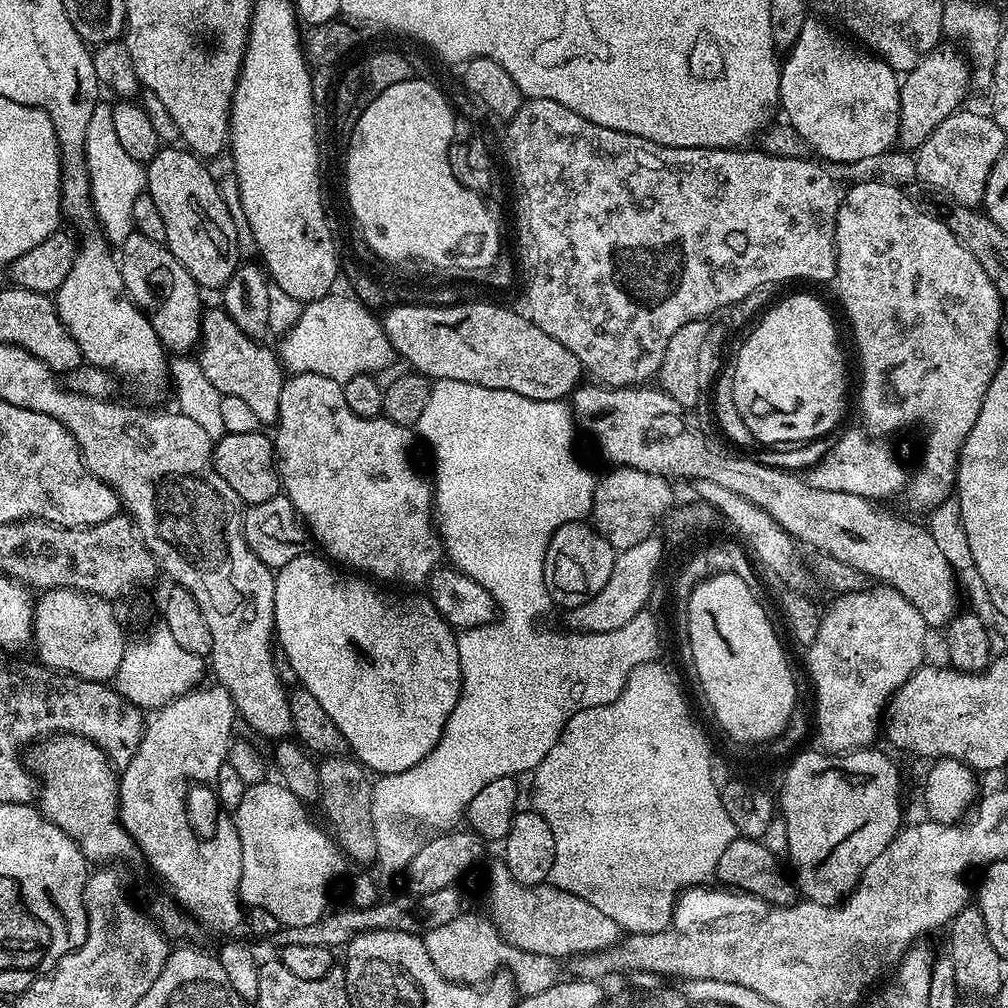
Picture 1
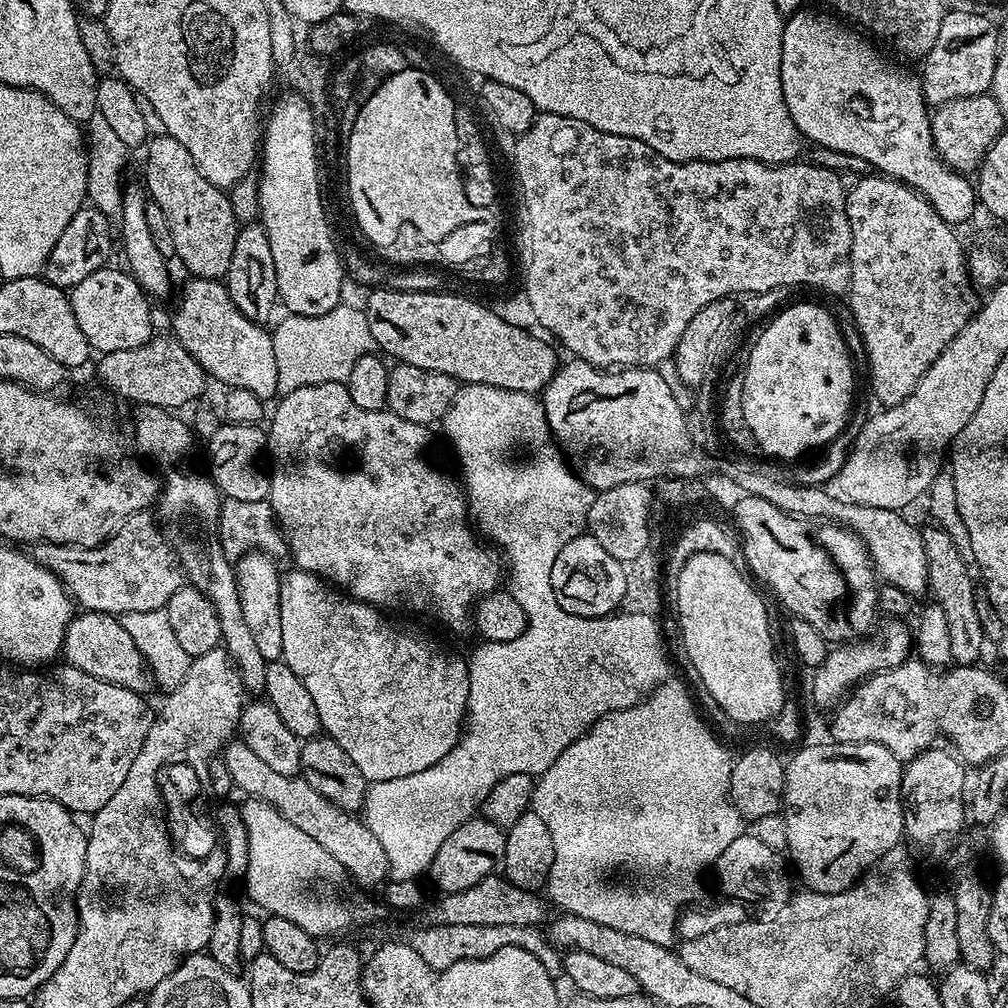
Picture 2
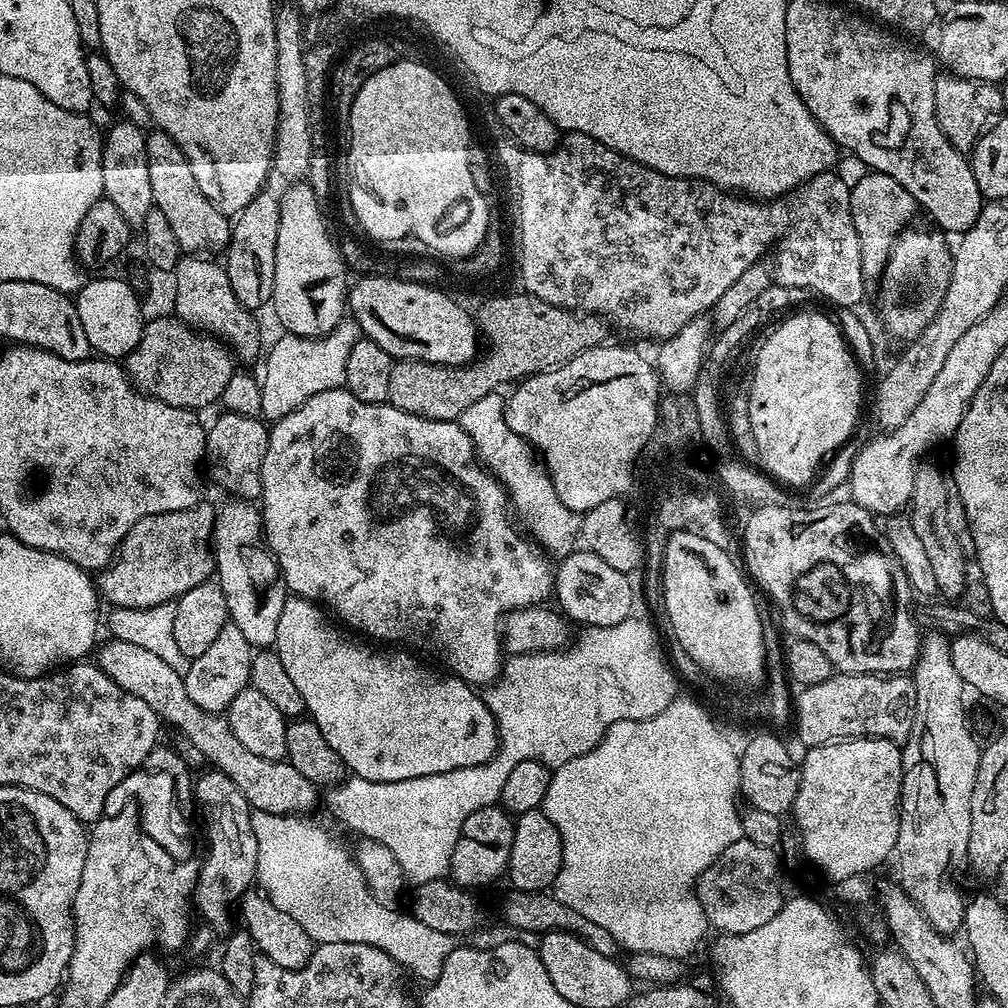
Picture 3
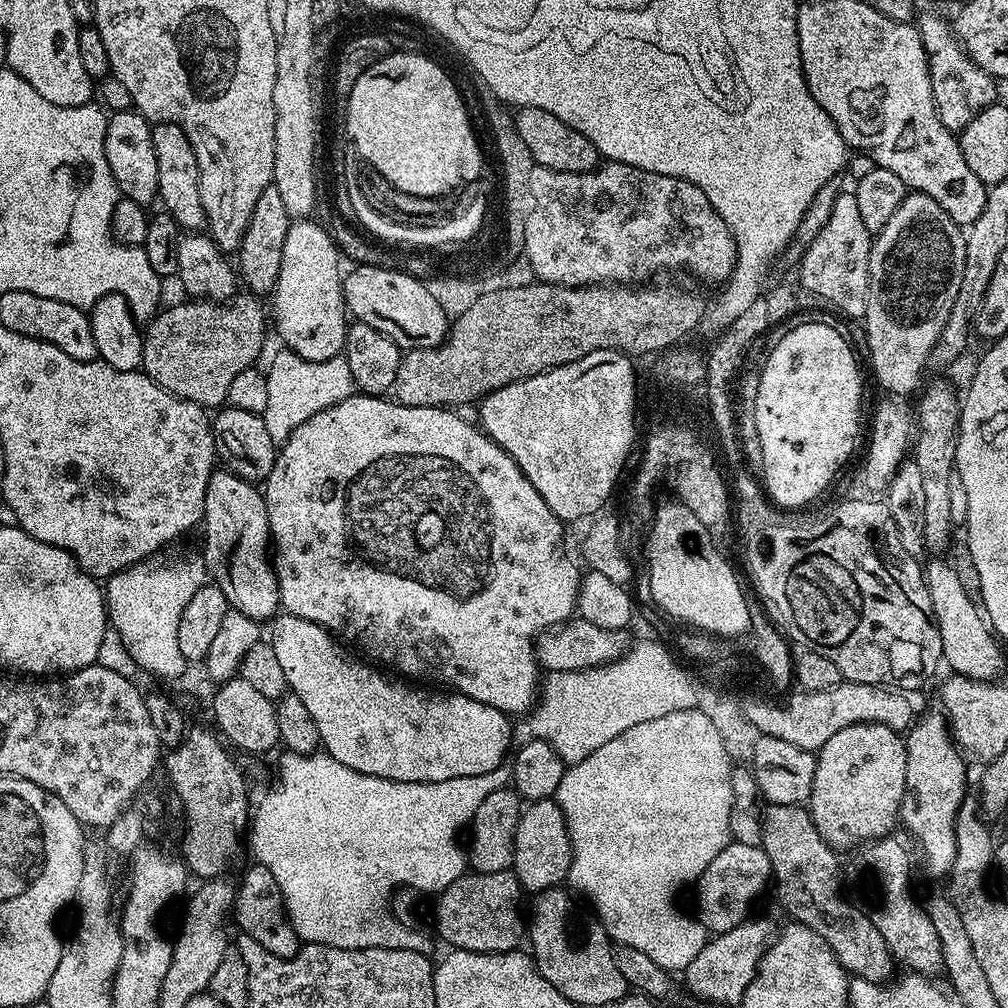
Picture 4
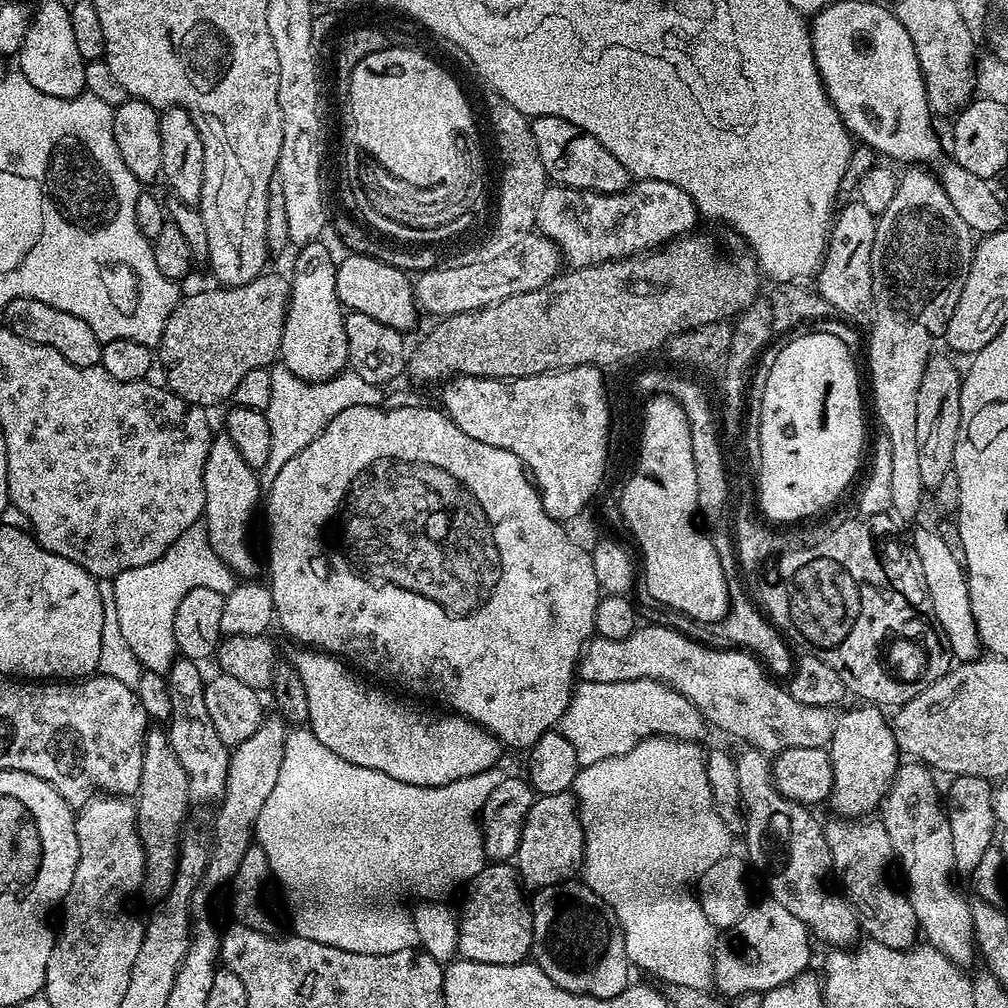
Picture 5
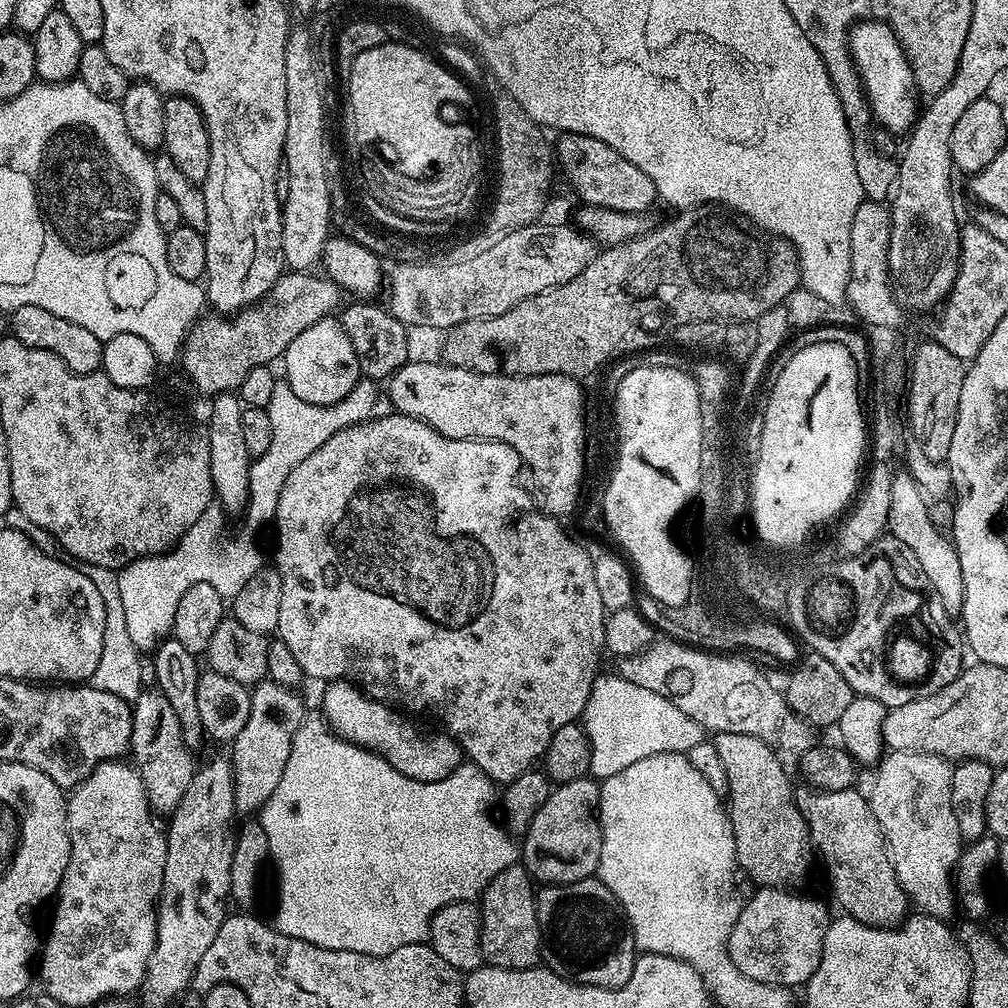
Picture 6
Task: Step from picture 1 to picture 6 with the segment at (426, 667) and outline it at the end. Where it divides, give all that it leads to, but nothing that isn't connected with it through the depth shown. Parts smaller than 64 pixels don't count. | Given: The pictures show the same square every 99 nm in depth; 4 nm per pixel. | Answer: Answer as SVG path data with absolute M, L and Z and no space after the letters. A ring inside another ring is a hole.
M337 680L325 688L328 689L324 692L322 715L332 731L352 744L369 748L382 758L386 758L386 762L390 762L394 770L406 774L406 778L434 782L449 776L462 763L460 747L447 731L423 732L412 721L415 719L365 694L357 685L347 680Z

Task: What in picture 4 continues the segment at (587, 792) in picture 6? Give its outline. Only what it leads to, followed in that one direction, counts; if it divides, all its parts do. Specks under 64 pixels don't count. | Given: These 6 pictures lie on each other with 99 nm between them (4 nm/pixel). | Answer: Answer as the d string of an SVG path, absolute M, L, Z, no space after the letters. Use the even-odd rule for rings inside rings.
M555 799L531 801L521 811L514 838L514 858L511 871L515 872L525 893L539 894L548 888L563 885L568 879L572 861L572 843L560 805Z

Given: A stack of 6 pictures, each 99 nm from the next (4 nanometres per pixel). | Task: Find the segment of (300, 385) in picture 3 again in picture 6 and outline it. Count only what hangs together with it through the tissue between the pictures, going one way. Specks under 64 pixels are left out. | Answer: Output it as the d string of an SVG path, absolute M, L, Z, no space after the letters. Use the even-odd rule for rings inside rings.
M362 378L346 394L344 400L330 406L318 406L310 402L302 402L294 390L290 390L287 379L277 379L274 394L268 403L270 414L270 427L274 430L274 438L270 438L270 446L266 454L255 457L249 466L249 496L246 507L248 520L254 527L260 528L263 524L271 525L276 518L278 510L278 494L282 494L282 486L286 486L286 478L290 478L290 470L310 458L322 442L330 442L338 430L346 430L350 426L360 424L364 420L373 419L376 408L377 381Z

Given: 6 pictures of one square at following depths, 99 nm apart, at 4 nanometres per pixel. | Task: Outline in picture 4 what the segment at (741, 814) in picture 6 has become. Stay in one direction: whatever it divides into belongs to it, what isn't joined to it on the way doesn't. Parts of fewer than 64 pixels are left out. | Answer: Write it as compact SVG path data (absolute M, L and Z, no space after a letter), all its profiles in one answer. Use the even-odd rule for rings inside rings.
M768 804L760 817L762 822L762 842L766 857L772 863L771 879L776 884L776 900L789 912L791 919L798 924L805 924L814 930L823 941L830 946L836 960L843 966L849 975L861 980L869 980L875 984L882 984L893 979L892 967L894 961L892 952L886 946L886 938L878 934L878 926L874 926L871 915L864 912L856 904L851 904L840 893L840 860L837 849L832 848L824 841L822 834L818 834L818 826L814 826L812 816L807 807L799 804L782 806Z

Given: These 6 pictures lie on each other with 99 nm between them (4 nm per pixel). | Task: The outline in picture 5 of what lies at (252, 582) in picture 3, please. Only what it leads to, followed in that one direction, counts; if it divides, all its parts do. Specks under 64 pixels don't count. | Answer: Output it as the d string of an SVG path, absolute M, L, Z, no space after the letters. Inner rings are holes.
M225 432L217 433L212 439L206 466L203 467L203 486L206 490L206 506L202 518L209 546L237 577L253 579L258 564L250 548L249 536L258 502L262 500L262 484L255 469L245 462Z

